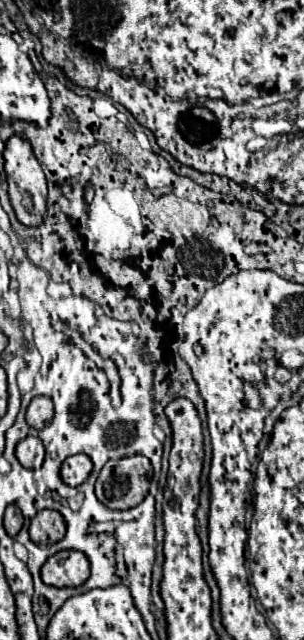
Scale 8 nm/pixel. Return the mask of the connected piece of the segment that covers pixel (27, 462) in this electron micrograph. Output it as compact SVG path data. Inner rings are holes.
M30 433L26 439L22 439L16 447L16 457L22 467L26 469L38 469L44 463L44 445L42 441Z

